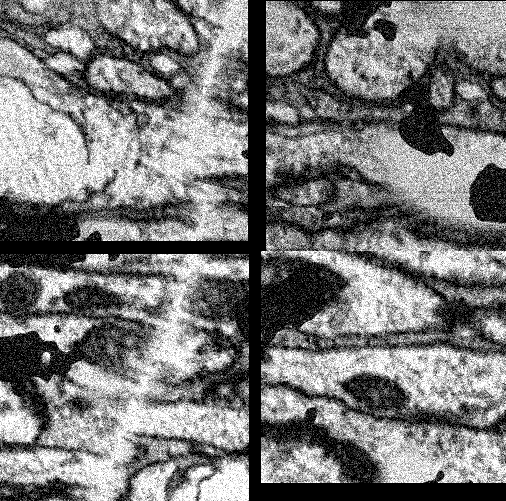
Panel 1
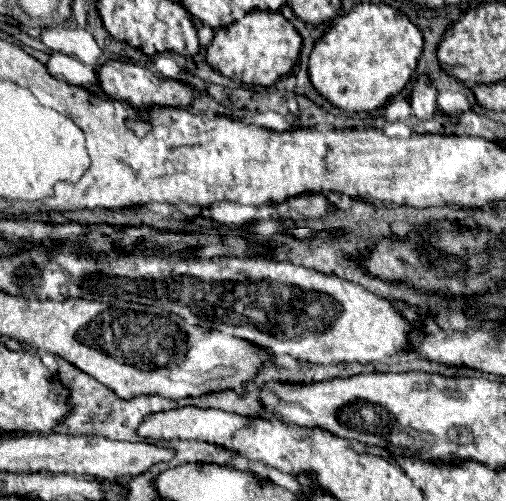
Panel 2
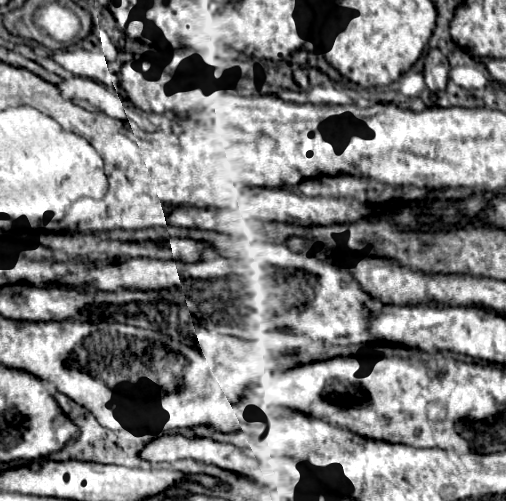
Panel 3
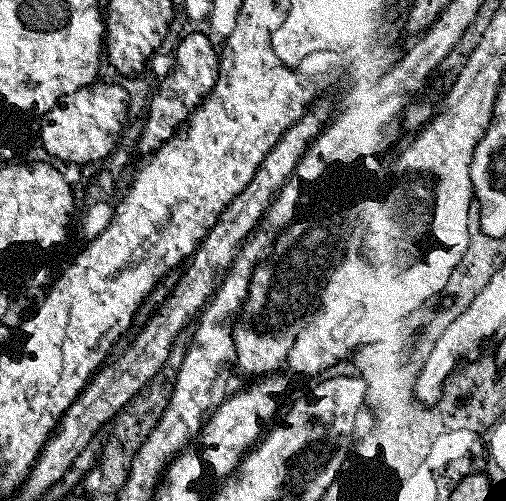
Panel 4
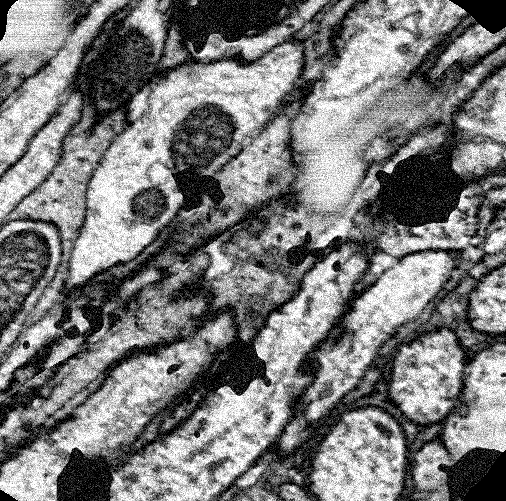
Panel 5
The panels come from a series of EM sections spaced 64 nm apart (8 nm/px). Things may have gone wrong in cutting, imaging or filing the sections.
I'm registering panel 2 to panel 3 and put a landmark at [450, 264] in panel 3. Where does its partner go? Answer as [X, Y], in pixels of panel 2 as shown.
[472, 288]

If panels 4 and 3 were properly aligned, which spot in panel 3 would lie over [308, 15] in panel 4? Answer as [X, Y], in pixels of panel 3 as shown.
[50, 167]

